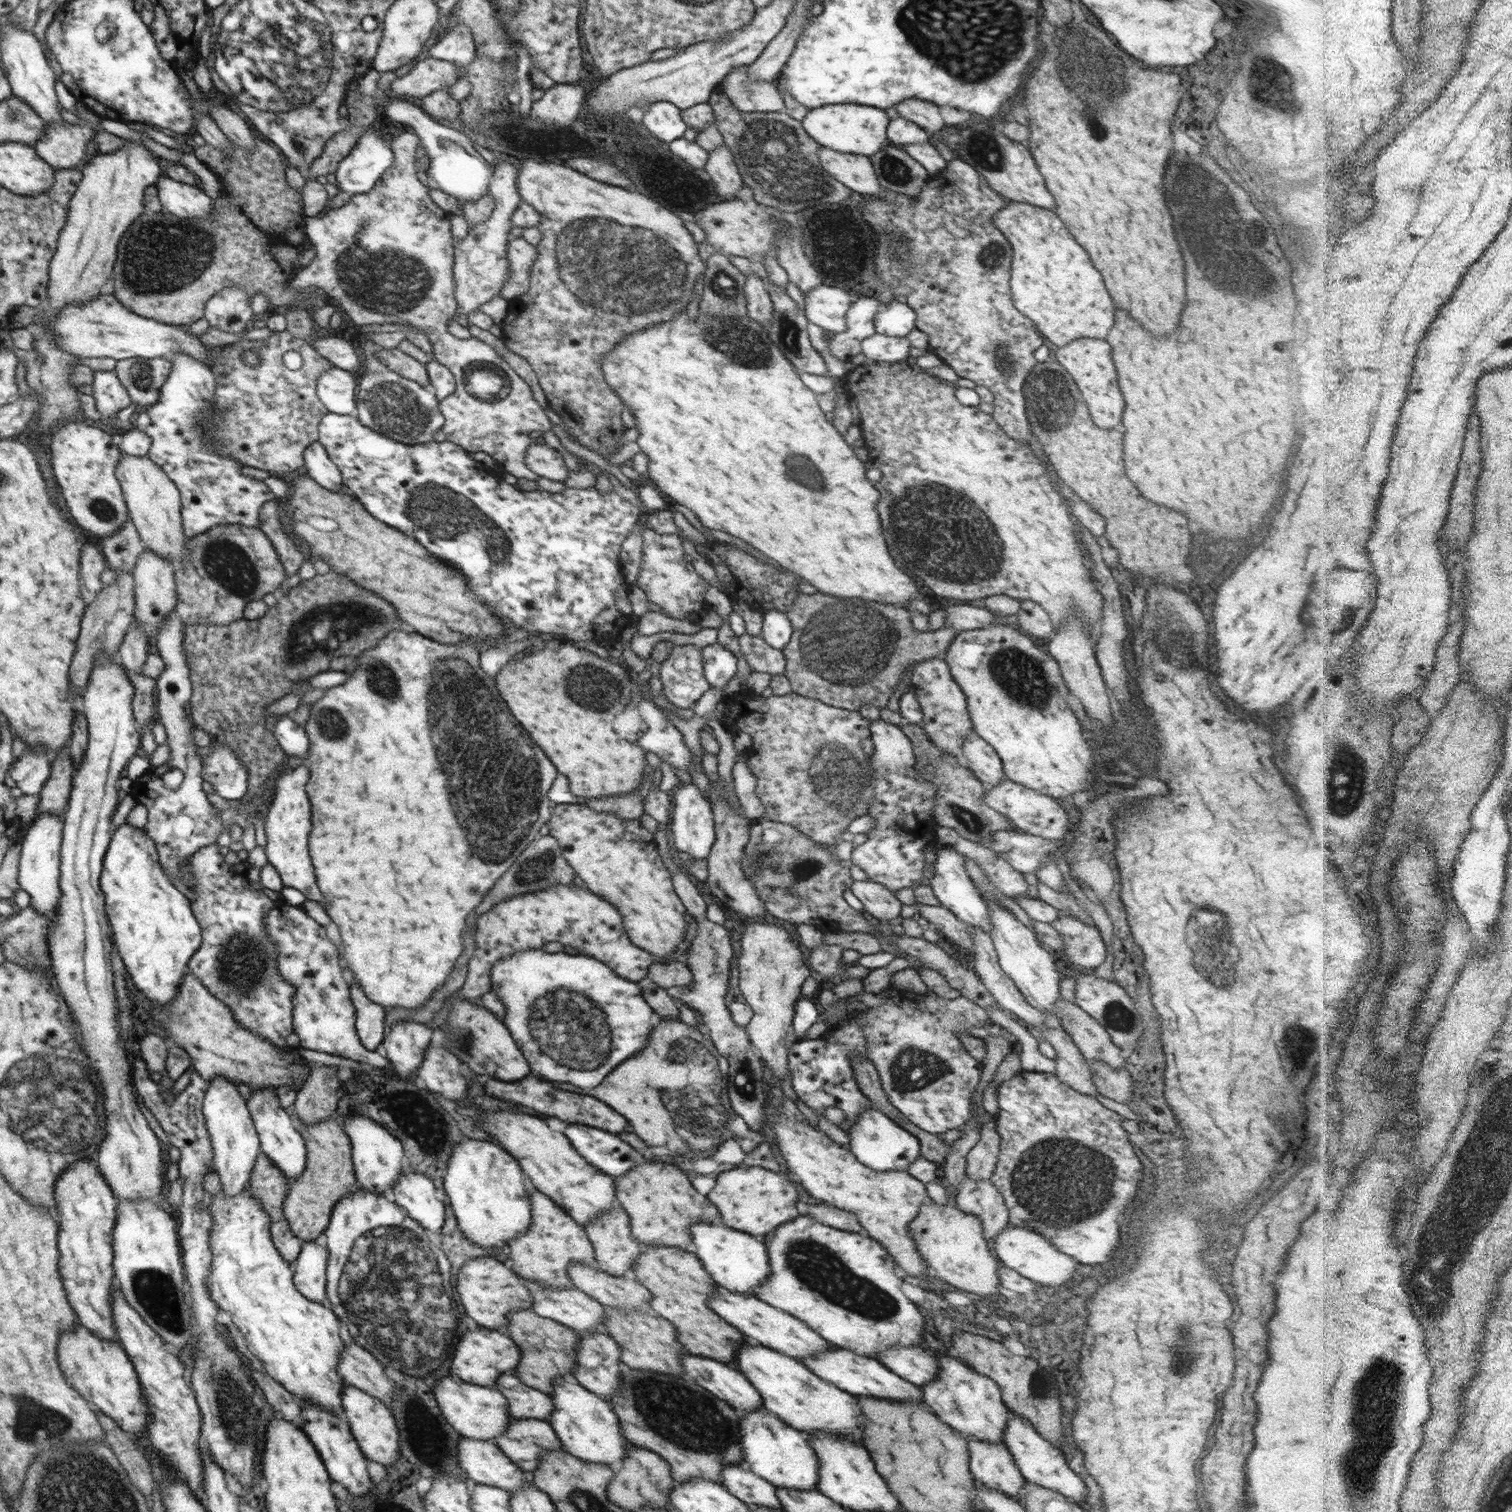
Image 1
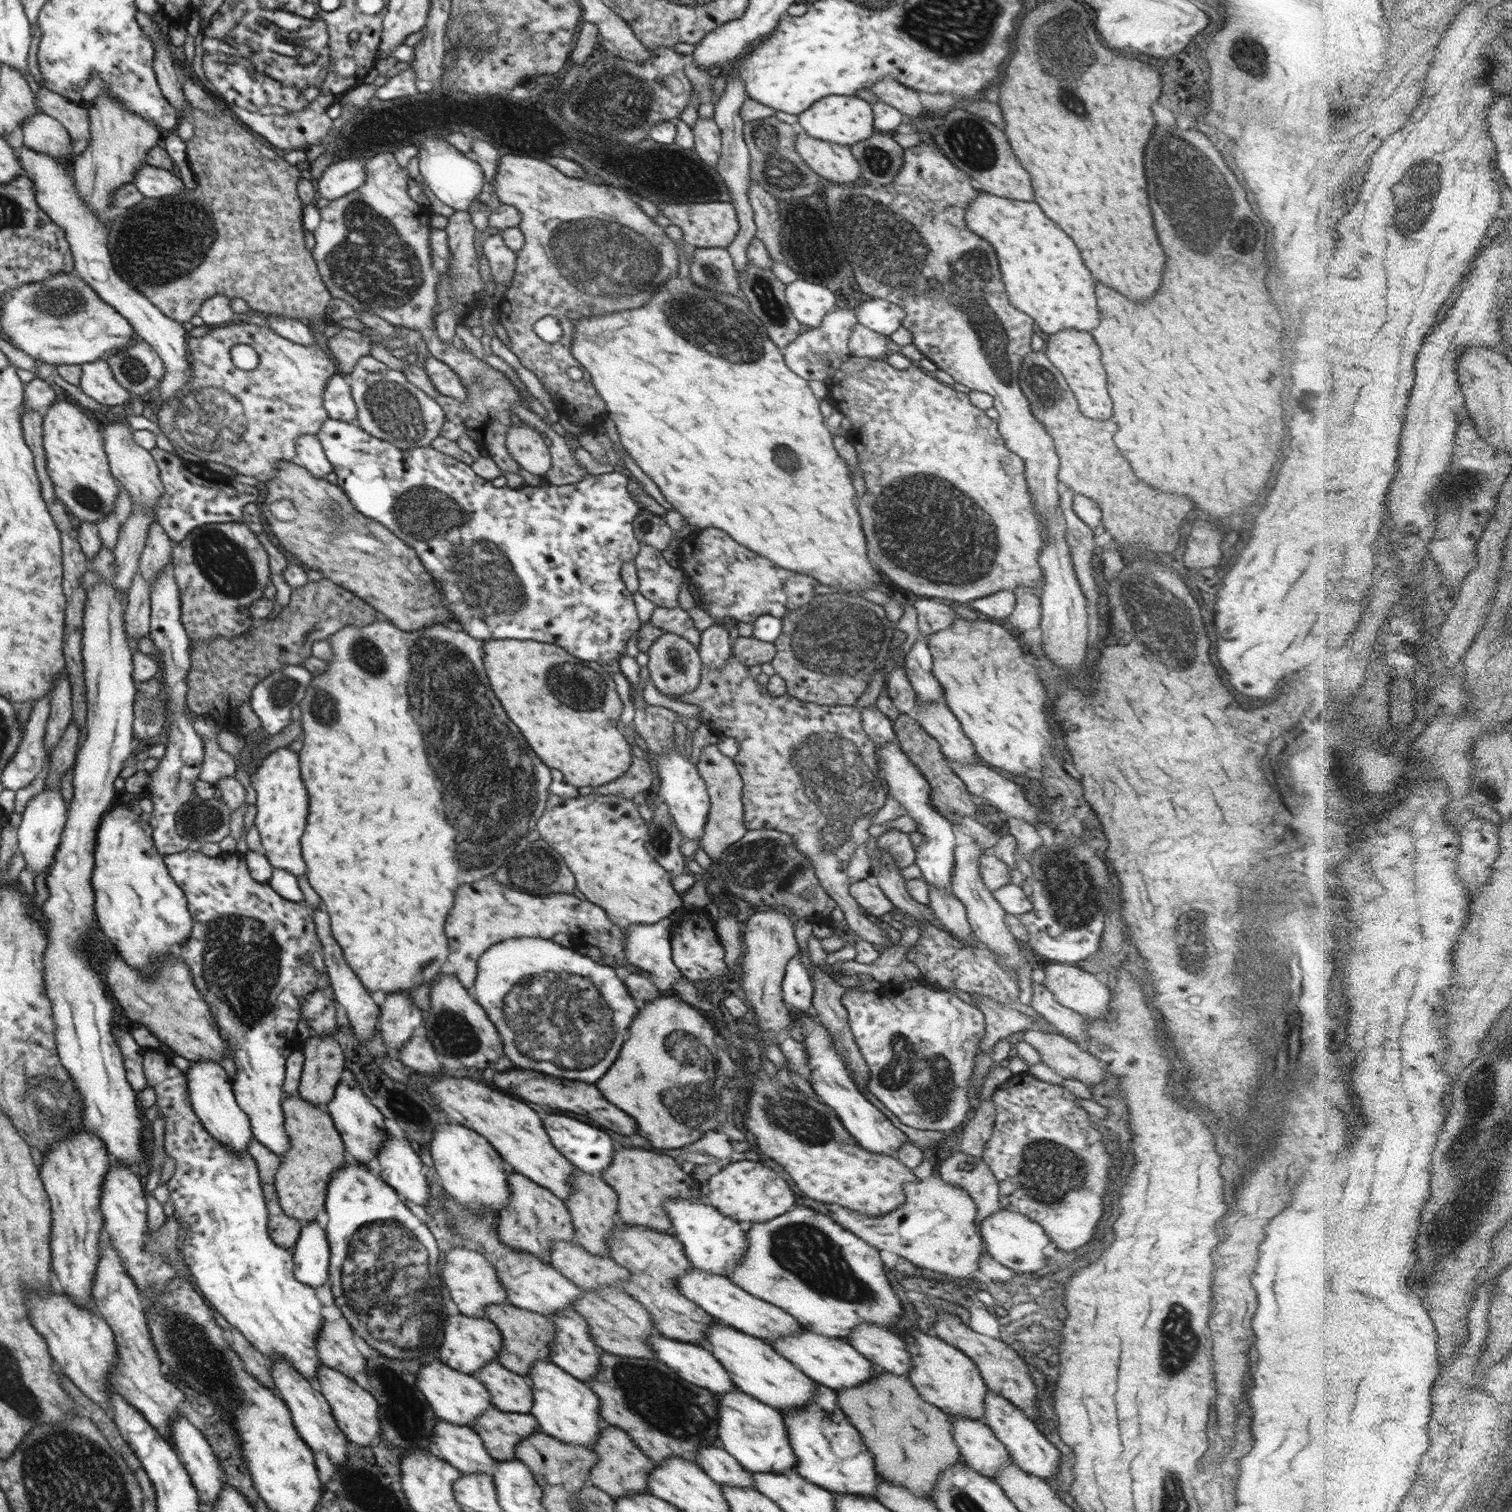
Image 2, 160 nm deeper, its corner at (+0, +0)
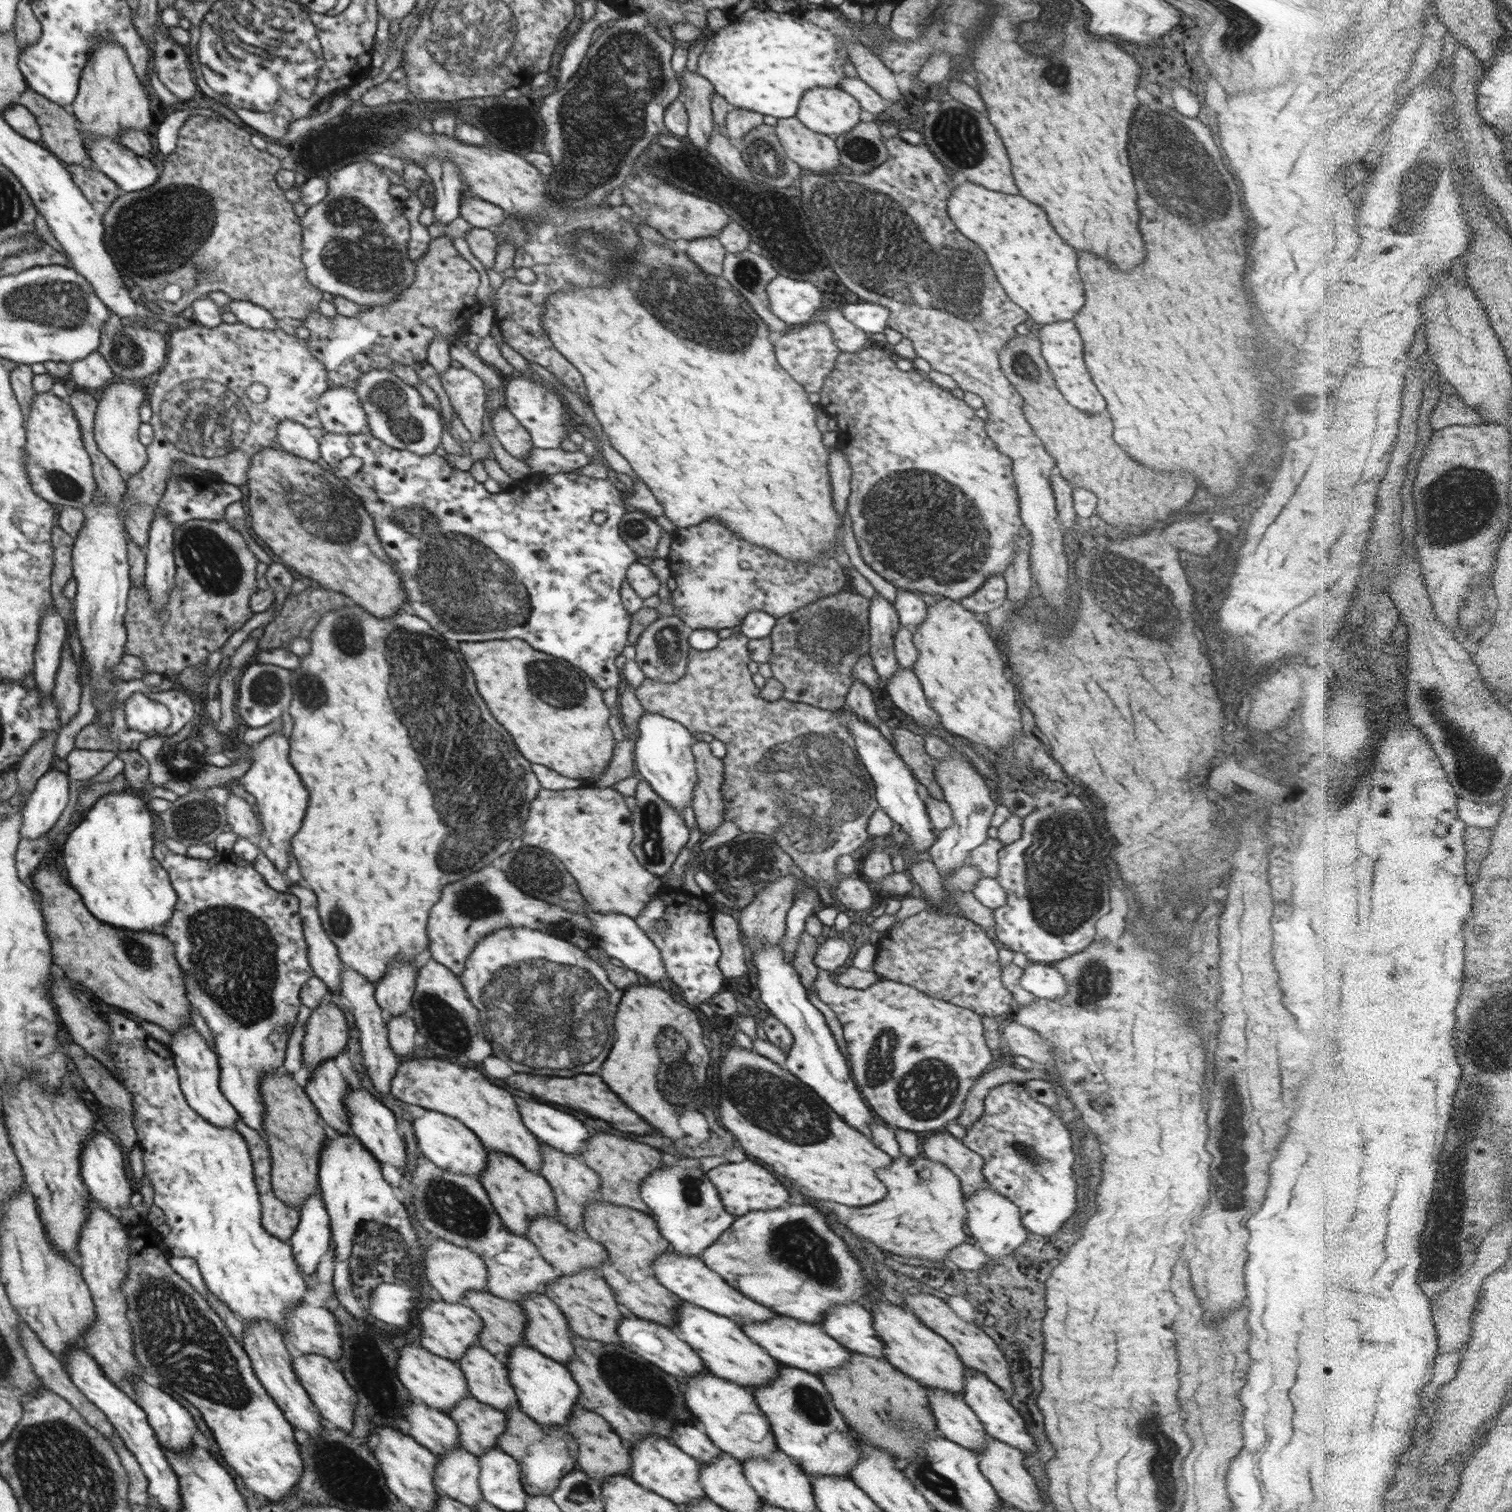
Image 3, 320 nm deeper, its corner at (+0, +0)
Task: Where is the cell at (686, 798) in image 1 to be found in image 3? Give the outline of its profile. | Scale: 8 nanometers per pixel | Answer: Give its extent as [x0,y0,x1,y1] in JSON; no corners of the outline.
[634,711,697,813]

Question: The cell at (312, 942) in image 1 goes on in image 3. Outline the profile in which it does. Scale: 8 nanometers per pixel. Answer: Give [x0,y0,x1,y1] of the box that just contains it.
[391,1058,540,1172]

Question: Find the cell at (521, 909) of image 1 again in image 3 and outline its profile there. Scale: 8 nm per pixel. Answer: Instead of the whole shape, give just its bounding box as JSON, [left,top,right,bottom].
[428,866,591,975]

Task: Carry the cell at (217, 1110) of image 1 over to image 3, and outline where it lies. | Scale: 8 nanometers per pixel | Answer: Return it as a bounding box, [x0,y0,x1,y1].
[168,1023,240,1129]

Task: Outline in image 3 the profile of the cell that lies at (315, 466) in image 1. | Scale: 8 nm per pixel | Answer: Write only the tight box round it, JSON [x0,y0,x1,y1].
[277,419,321,462]

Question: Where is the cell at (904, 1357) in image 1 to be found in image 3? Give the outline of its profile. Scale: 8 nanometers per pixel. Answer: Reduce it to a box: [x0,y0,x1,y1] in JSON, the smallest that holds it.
[821,1303,886,1359]

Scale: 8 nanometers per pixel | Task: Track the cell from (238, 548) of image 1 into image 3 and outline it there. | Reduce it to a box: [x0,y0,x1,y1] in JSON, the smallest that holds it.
[123,520,259,678]

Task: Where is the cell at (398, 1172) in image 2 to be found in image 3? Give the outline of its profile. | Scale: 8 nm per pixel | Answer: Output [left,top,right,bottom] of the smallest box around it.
[343,1087,406,1174]

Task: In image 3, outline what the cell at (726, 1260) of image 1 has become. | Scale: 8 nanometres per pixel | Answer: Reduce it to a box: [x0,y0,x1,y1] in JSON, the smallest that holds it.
[639,1163,736,1258]

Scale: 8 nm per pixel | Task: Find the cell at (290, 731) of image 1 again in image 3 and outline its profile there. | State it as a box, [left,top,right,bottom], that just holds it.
[234,663,292,728]

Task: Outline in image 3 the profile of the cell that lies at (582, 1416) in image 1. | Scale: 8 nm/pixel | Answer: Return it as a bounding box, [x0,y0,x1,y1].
[502,1346,579,1427]

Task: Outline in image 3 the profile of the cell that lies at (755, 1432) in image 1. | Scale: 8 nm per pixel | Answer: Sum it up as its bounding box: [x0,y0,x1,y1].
[680,1372,778,1462]

